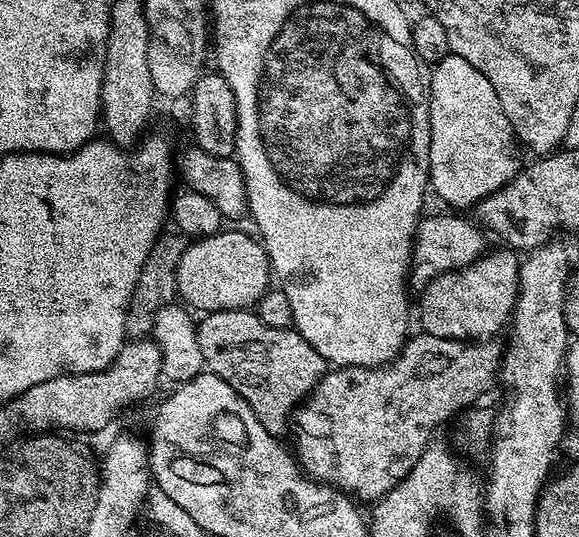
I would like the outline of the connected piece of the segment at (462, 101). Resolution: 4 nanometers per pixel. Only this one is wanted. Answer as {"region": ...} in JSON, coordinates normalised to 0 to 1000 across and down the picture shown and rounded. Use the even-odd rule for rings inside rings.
{"region":[[[775,99],[737,143],[744,281],[741,345],[789,393],[820,385],[841,363],[862,356],[896,320],[896,264],[869,214],[855,162],[841,155],[834,132],[820,132],[807,110]]]}

